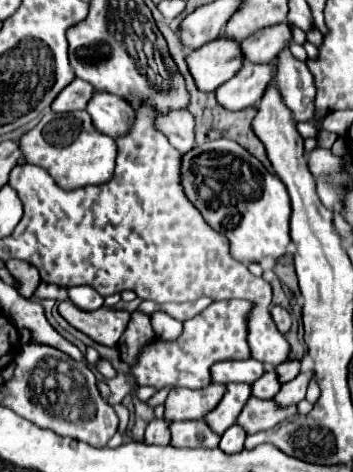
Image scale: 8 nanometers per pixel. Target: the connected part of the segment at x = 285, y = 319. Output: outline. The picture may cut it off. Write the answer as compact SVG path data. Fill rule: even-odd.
M273 306L273 308L271 308L271 316L273 316L273 320L275 320L275 324L277 324L277 330L279 330L281 334L285 334L285 332L291 328L291 314L289 314L285 308Z

